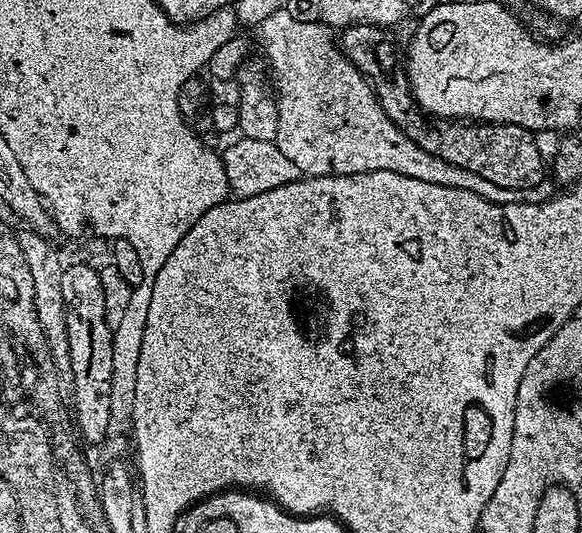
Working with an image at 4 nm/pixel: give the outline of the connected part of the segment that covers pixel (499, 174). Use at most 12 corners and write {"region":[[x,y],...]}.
{"region":[[349,26],[343,54],[413,143],[501,188],[530,192],[532,131],[428,116],[380,27]]}

